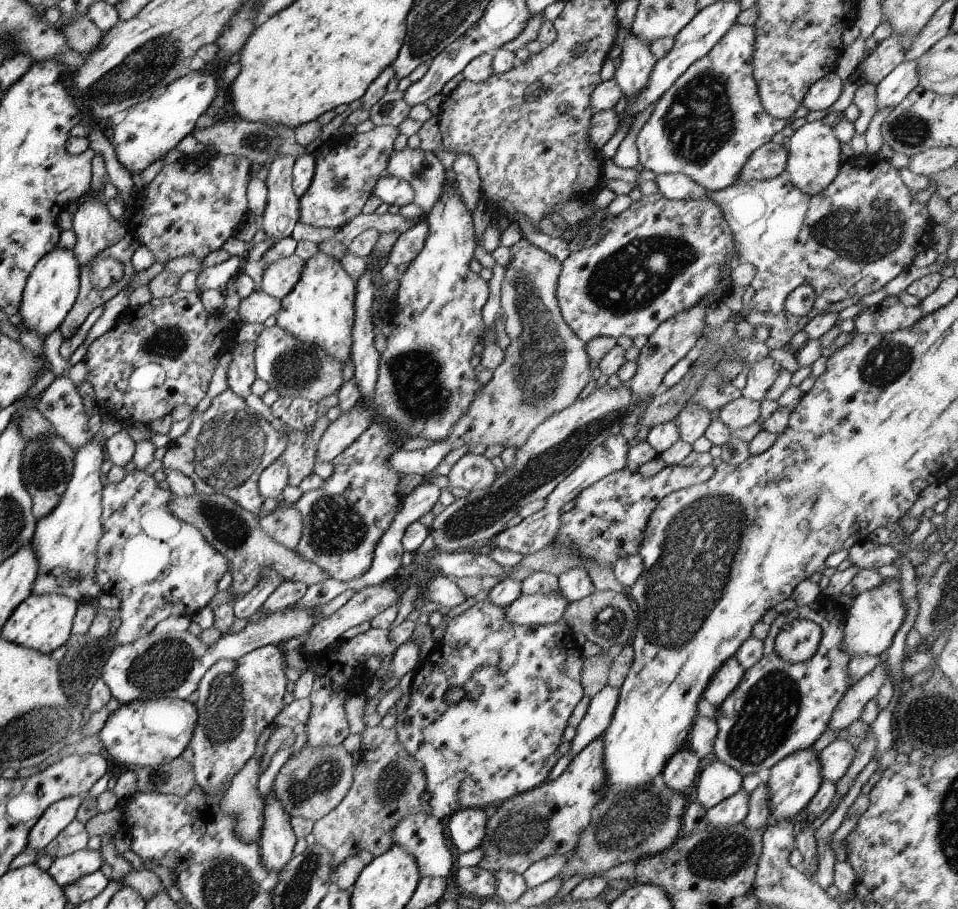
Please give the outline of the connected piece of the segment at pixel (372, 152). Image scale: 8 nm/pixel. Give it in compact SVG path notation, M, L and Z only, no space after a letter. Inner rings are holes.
M383 125L347 137L339 134L332 140L319 143L311 152L314 155L315 168L309 188L299 199L297 222L314 228L324 226L335 230L355 218L367 198L372 195L375 182L383 174L397 134L397 127Z

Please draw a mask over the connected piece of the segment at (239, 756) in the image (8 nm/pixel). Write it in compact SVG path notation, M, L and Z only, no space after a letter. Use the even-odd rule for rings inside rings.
M265 645L235 660L219 659L208 668L197 685L197 720L193 729L193 736L189 740L192 758L194 782L201 788L201 792L209 792L215 796L217 792L225 792L231 779L251 756L255 750L255 742L263 728L271 726L275 714L283 708L283 694L285 694L285 666L283 654L277 650L276 645Z

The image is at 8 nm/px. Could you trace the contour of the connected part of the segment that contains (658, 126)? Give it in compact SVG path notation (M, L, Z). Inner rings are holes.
M737 22L731 24L731 28L721 36L717 44L705 56L692 62L656 100L653 111L637 131L634 140L638 163L642 168L655 173L684 174L707 192L717 192L735 183L749 154L770 141L771 136L779 134L790 122L769 116L759 102L757 85L752 75L753 40L755 34L751 25Z

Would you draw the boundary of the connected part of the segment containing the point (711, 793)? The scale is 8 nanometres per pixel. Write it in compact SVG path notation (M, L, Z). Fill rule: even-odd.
M718 760L700 770L695 783L695 800L703 810L709 810L722 800L741 790L742 776Z

